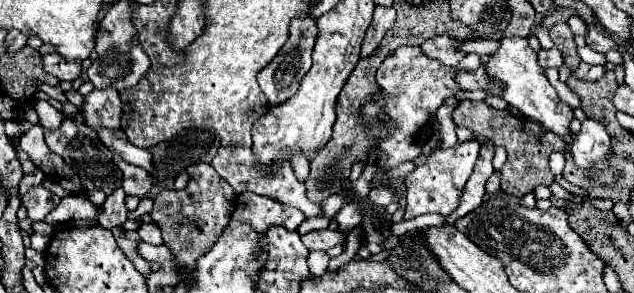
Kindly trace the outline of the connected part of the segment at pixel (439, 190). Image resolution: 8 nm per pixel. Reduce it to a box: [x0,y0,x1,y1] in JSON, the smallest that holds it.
[404,143,478,219]

